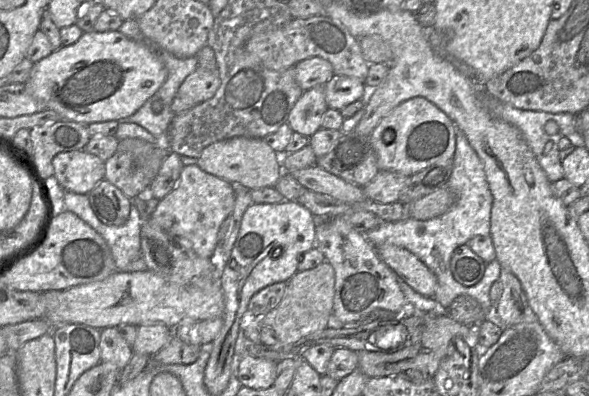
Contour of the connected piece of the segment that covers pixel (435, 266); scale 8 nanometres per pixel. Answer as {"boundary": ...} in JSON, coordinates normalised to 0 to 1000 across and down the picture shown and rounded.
{"boundary":[[[778,326],[769,429],[757,472],[772,495],[772,510],[749,545],[722,558],[693,551],[674,561],[650,561],[643,573],[620,588],[620,593],[635,624],[664,616],[696,634],[740,697],[742,727],[735,753],[708,740],[679,705],[679,725],[694,780],[711,790],[740,790],[745,788],[745,778],[761,778],[776,750],[793,745],[812,760],[827,795],[835,795],[840,765],[834,760],[830,737],[837,715],[849,699],[851,669],[847,659],[839,654],[827,664],[818,705],[803,722],[786,722],[776,712],[764,679],[764,657],[776,624],[793,616],[806,596],[832,593],[837,513],[822,417],[796,364],[789,338]]]}

